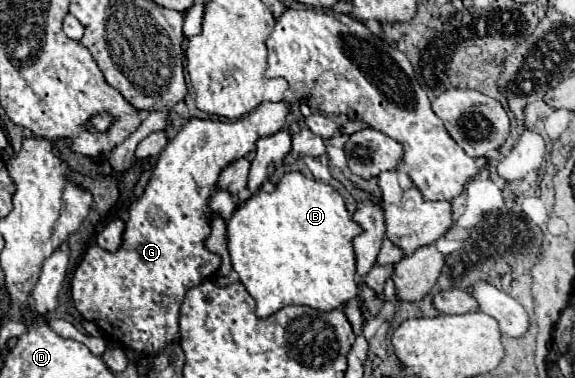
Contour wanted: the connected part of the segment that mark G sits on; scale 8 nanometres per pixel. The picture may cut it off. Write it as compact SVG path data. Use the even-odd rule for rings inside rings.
M261 103L257 109L247 113L245 117L227 123L227 121L203 121L191 119L161 151L157 165L151 173L151 179L143 191L143 195L131 203L129 221L125 223L123 243L111 253L97 245L87 247L79 267L75 269L71 281L71 299L75 309L83 319L93 321L107 341L119 343L121 347L129 347L137 353L159 355L167 345L179 343L179 307L185 293L209 279L221 267L221 257L211 253L205 247L207 237L211 235L211 209L209 199L217 191L221 171L233 161L249 155L255 149L255 141L259 139L257 125L267 125L267 135L277 133L285 125L289 115L289 105L279 103Z

